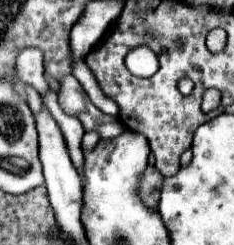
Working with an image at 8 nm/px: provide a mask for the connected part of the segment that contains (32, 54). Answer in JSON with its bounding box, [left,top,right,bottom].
[16,47,48,93]

